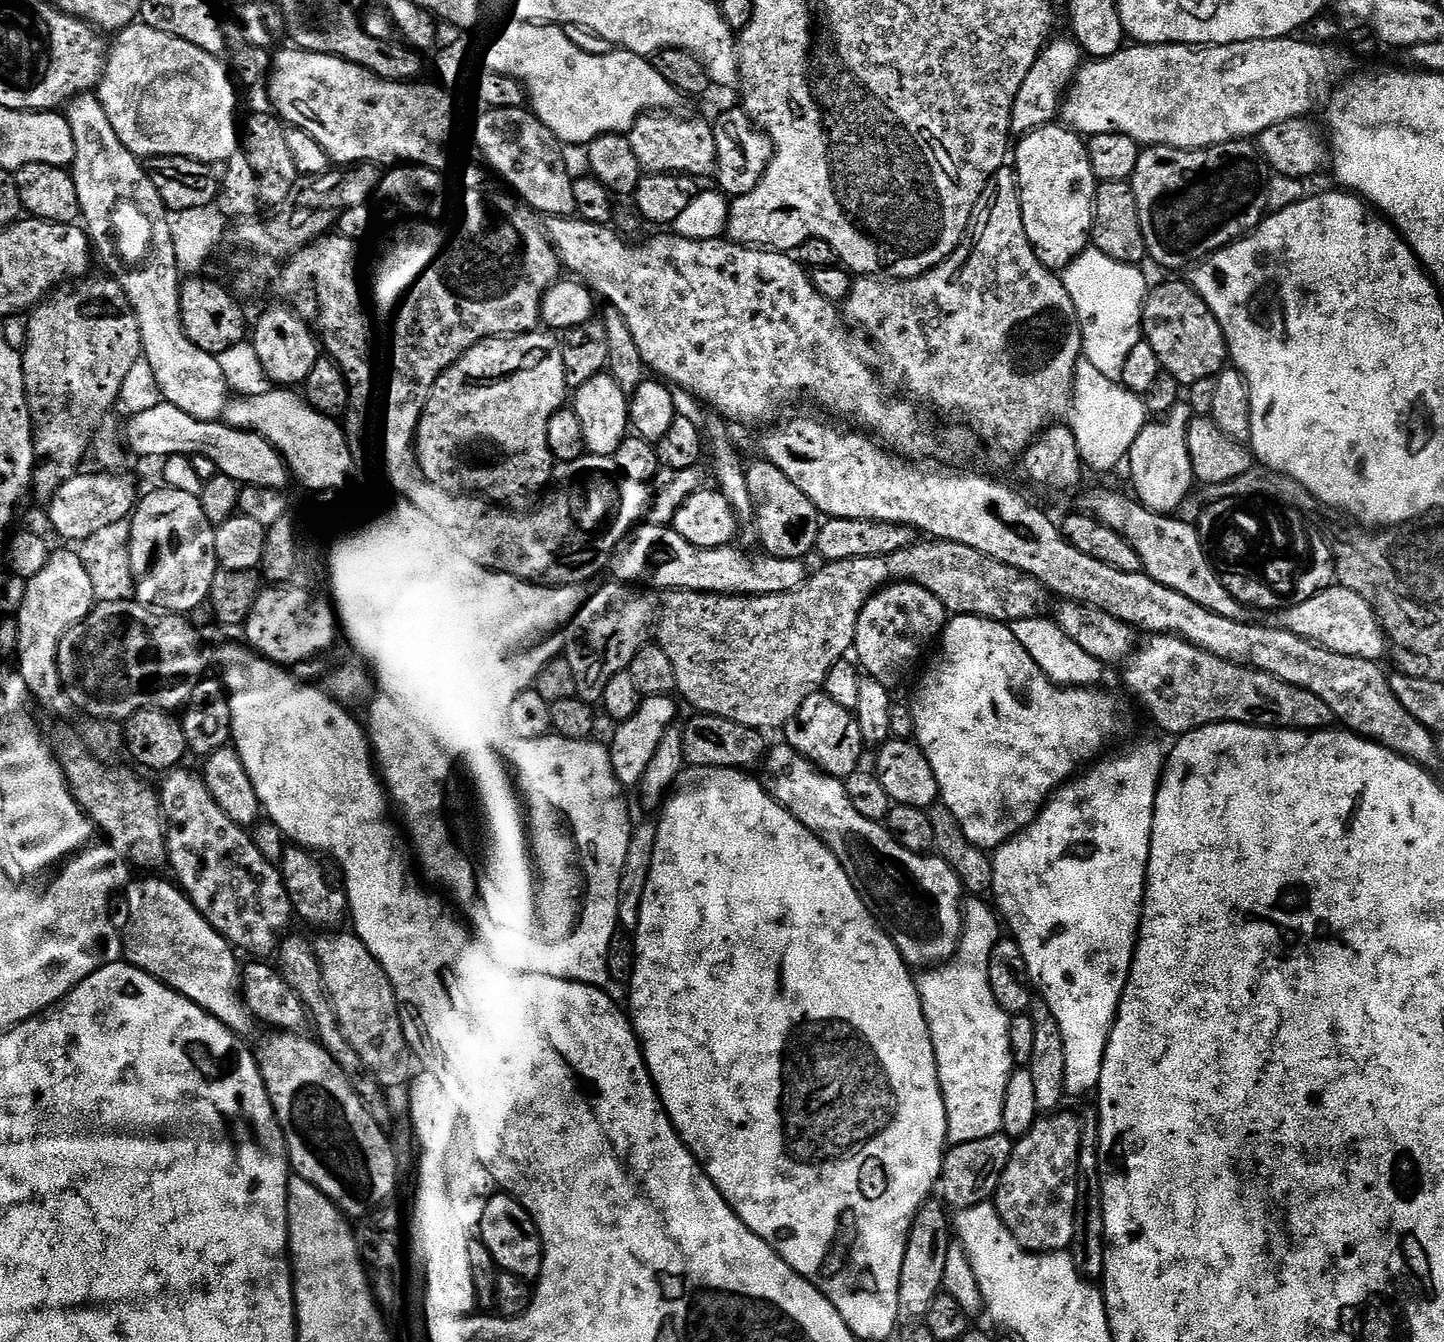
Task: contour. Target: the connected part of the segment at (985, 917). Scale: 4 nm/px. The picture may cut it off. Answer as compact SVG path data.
M976 904L968 912L968 925L964 928L964 940L968 944L976 944L976 952L964 952L960 956L960 961L945 963L941 972L936 972L928 980L928 988L926 984L926 1008L930 1013L930 1027L932 1030L932 1044L936 1048L936 1066L940 1069L940 1086L944 1089L944 1104L948 1107L948 1139L953 1145L969 1144L971 1140L981 1140L987 1136L995 1136L1001 1131L1003 1122L1004 1097L1007 1094L1009 1081L1014 1073L1014 1055L1012 1044L1009 1040L1009 1023L1010 1016L1003 1007L997 1004L995 994L991 990L989 984L989 964L992 963L993 947L998 940L996 935L996 918L997 913L991 908L988 909L984 904Z

